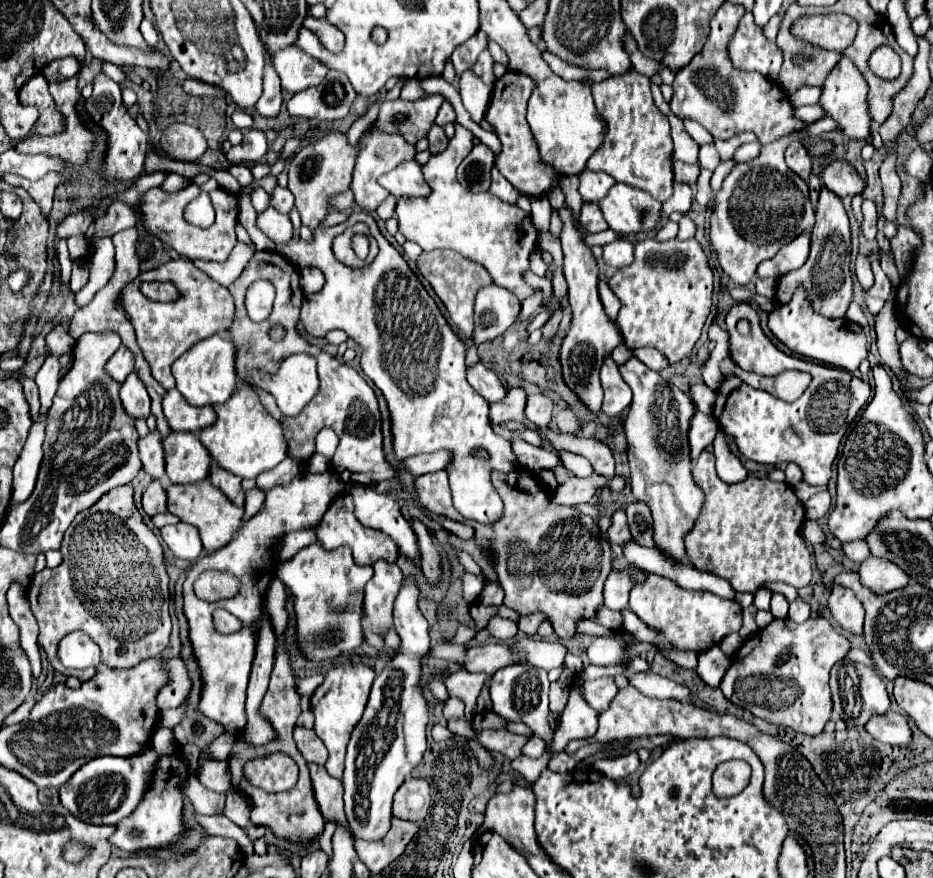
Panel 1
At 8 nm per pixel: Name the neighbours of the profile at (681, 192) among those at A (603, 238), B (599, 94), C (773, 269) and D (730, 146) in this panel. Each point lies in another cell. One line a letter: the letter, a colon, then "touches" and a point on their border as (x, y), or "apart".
A: apart
B: touches (671, 195)
C: apart
D: apart

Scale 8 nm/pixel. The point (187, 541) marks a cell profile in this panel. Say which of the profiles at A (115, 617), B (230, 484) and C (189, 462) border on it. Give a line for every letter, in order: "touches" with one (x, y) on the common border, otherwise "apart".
A: touches (162, 544)
B: apart
C: apart

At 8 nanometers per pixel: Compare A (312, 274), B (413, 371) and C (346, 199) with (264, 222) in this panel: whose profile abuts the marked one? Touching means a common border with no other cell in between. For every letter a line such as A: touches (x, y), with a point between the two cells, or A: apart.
A: apart
B: touches (285, 241)
C: apart

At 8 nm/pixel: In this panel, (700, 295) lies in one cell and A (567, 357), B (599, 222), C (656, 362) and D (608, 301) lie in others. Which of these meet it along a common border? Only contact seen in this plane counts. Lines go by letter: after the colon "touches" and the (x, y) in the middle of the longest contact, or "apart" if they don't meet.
A: touches (619, 332)
B: apart
C: touches (658, 349)
D: touches (616, 297)

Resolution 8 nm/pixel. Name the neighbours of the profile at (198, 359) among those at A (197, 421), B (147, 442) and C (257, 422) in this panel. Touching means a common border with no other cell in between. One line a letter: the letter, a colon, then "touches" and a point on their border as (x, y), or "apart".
A: touches (188, 401)
B: apart
C: touches (228, 398)

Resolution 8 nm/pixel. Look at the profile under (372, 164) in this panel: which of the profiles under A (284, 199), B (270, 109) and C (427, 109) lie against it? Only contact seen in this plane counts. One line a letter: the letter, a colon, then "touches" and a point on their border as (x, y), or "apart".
A: apart
B: apart
C: touches (393, 133)

